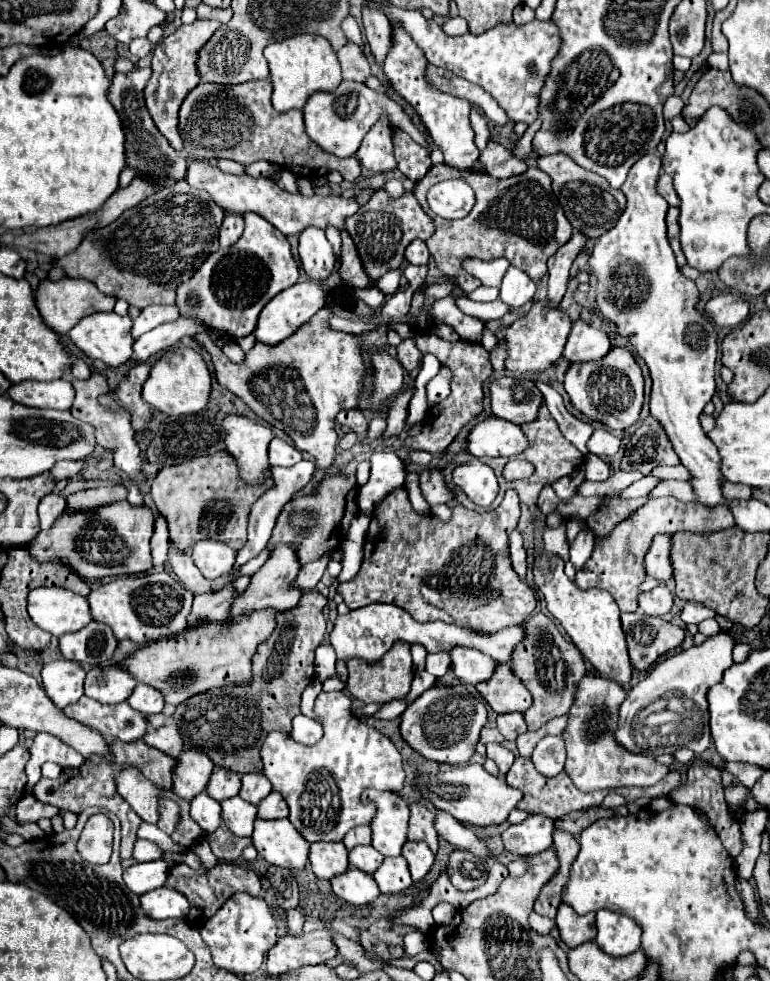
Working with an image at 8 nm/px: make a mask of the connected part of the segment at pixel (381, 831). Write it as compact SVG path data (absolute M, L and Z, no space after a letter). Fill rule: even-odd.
M366 789L360 799L370 801L370 797L376 803L376 813L370 821L372 847L376 847L384 857L396 857L406 843L406 821L410 817L408 805L396 793L376 789Z

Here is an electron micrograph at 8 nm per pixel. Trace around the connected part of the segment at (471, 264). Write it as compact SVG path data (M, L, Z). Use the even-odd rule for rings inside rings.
M468 257L468 259L462 261L462 269L466 273L470 273L472 277L480 279L482 285L486 285L486 287L498 287L508 267L510 267L510 263L506 259L482 261L482 259L476 259L476 257Z

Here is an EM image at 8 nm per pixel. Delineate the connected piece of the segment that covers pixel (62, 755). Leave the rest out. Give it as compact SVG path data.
M44 732L35 736L30 753L32 753L32 757L25 767L28 787L34 787L40 780L42 777L41 765L46 761L56 763L62 769L76 769L85 761L78 751L68 749L68 746L57 737Z

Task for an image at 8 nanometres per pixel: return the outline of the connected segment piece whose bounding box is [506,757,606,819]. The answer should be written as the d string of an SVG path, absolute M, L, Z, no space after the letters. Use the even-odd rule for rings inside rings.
M516 757L514 765L510 767L510 771L506 775L506 783L524 793L522 801L518 803L518 809L522 809L522 811L526 811L530 815L532 813L544 813L544 815L548 815L552 819L560 819L560 817L564 817L568 813L588 809L590 805L598 805L598 803L602 803L602 799L606 795L604 791L594 791L594 793L578 791L566 771L560 771L556 777L544 777L534 769L532 761L524 759L524 757Z

